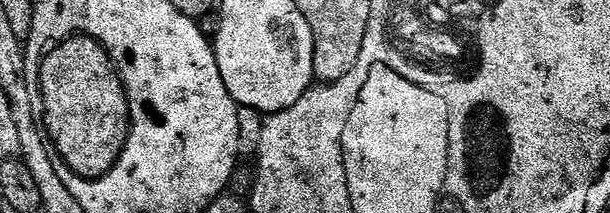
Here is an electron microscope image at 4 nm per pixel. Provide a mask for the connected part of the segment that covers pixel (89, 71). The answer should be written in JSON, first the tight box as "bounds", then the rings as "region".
{"bounds":[36,36,135,172],"region":[[[67,36],[43,57],[42,71],[36,78],[42,81],[40,106],[46,109],[44,137],[52,162],[82,166],[82,170],[86,166],[102,166],[108,172],[120,154],[126,156],[132,140],[128,136],[132,132],[130,122],[135,117],[124,77],[112,49],[95,38]]]}

